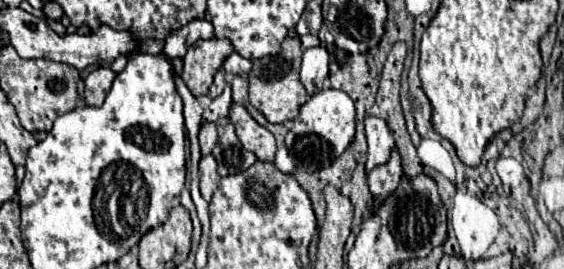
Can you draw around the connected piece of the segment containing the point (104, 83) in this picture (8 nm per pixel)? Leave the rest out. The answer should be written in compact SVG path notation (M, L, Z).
M100 67L96 71L92 71L86 77L86 89L84 89L84 103L88 107L100 107L104 103L104 97L112 85L114 79L114 71L110 71L108 67Z

